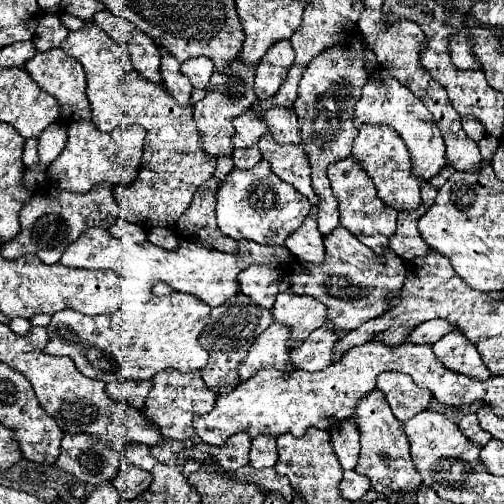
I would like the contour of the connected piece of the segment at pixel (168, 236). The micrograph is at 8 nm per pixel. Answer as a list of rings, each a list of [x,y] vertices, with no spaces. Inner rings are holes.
[[[154,228],[154,230],[148,230],[148,240],[156,246],[162,246],[166,250],[174,250],[178,246],[178,236],[172,232],[172,230],[166,230],[166,228]]]

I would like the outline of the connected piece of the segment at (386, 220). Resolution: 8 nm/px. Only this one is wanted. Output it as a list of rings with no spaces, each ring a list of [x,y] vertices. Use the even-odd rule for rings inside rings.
[[[352,156],[338,160],[334,164],[328,166],[328,178],[332,182],[332,190],[334,196],[340,204],[340,222],[344,228],[348,228],[362,244],[366,244],[368,248],[372,248],[376,254],[384,252],[384,246],[388,244],[388,238],[394,234],[396,228],[396,210],[386,206],[378,194],[376,188],[370,180],[370,176],[364,172],[364,168],[360,166],[360,162]]]

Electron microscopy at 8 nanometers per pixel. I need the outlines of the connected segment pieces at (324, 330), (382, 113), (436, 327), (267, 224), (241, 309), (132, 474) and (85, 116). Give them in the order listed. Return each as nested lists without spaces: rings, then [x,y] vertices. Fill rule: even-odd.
[[[322,324],[318,330],[314,330],[298,348],[290,350],[290,362],[294,368],[306,370],[306,372],[318,372],[330,366],[330,352],[334,348],[336,332]]]
[[[376,68],[370,74],[366,86],[362,88],[362,98],[358,100],[358,106],[354,112],[354,126],[360,128],[362,124],[386,124],[394,128],[410,150],[414,176],[418,176],[422,182],[428,182],[446,166],[446,160],[444,160],[446,146],[426,104],[422,104],[412,92],[408,92],[404,84],[394,80],[390,72],[386,72],[384,68]]]
[[[430,320],[426,324],[420,324],[416,326],[410,336],[408,336],[408,342],[412,344],[436,344],[438,338],[446,336],[450,332],[450,324],[446,324],[446,320]]]
[[[260,160],[250,170],[234,168],[222,186],[218,188],[216,200],[216,222],[218,228],[234,240],[252,240],[256,244],[282,246],[286,236],[294,232],[302,220],[310,214],[310,202],[298,194],[288,182],[280,180],[266,160]]]
[[[238,292],[234,298],[228,298],[222,306],[216,306],[210,310],[210,320],[204,326],[202,336],[200,336],[202,348],[210,354],[208,364],[200,370],[206,388],[210,388],[216,394],[228,394],[228,392],[232,392],[234,386],[240,384],[238,364],[246,358],[246,352],[248,352],[250,344],[254,342],[254,336],[258,336],[258,332],[264,332],[266,324],[270,324],[270,322],[272,322],[270,310],[254,304],[242,292]]]
[[[122,464],[118,476],[112,480],[112,484],[120,492],[122,500],[134,500],[136,496],[140,496],[150,486],[150,480],[152,480],[150,472],[142,472],[134,466]]]
[[[54,48],[54,50],[48,50],[48,52],[36,52],[34,58],[24,64],[24,68],[38,82],[38,86],[42,90],[46,90],[56,100],[60,100],[60,106],[62,106],[60,122],[64,126],[68,126],[72,122],[80,122],[80,120],[90,120],[92,118],[92,110],[90,110],[90,104],[88,104],[88,98],[86,98],[84,68],[82,68],[82,64],[76,58],[72,58],[70,54],[62,52],[62,48]]]

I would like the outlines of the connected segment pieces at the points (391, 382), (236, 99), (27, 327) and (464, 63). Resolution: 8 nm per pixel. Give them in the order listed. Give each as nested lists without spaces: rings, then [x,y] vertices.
[[[382,372],[376,388],[384,392],[386,402],[400,422],[406,422],[418,412],[426,410],[432,400],[430,392],[418,388],[414,380],[402,372]]]
[[[240,60],[230,62],[230,68],[220,74],[214,72],[212,80],[206,88],[206,96],[194,104],[194,122],[200,134],[200,146],[210,156],[226,156],[232,154],[234,148],[230,148],[230,136],[234,136],[232,120],[234,116],[240,116],[250,110],[250,106],[258,100],[254,92],[254,66],[246,66]]]
[[[14,318],[14,320],[10,320],[10,328],[12,328],[14,334],[18,334],[18,336],[26,336],[26,334],[32,330],[32,324],[30,324],[28,320]]]
[[[464,28],[462,32],[458,32],[452,40],[450,40],[450,54],[452,60],[458,68],[462,70],[470,70],[470,68],[480,68],[478,60],[470,54],[470,42],[468,42],[468,28]]]

